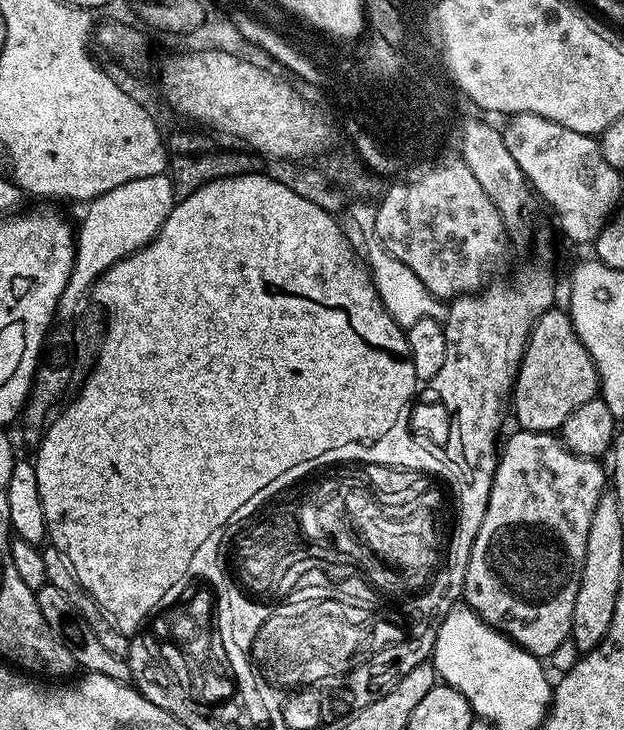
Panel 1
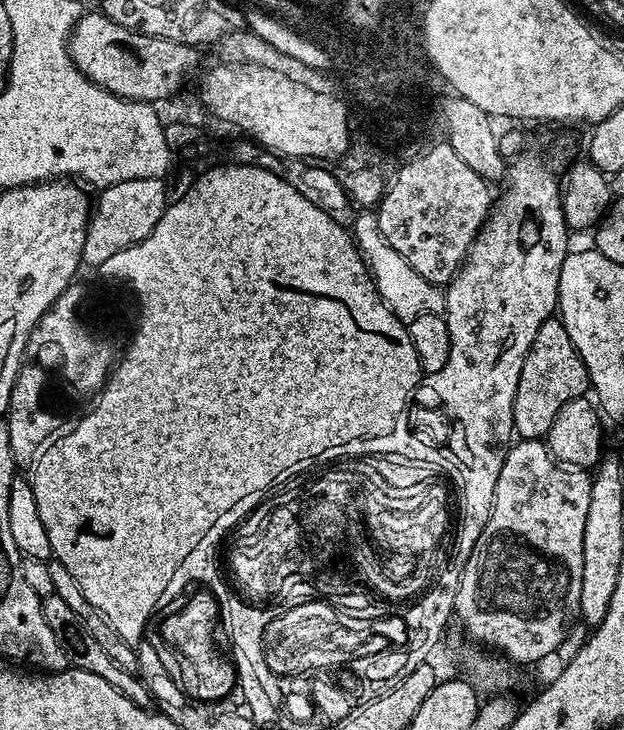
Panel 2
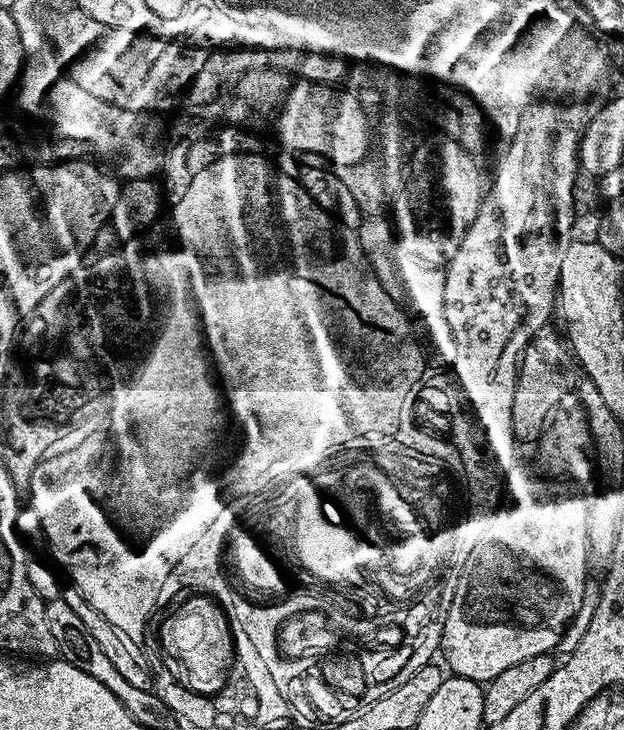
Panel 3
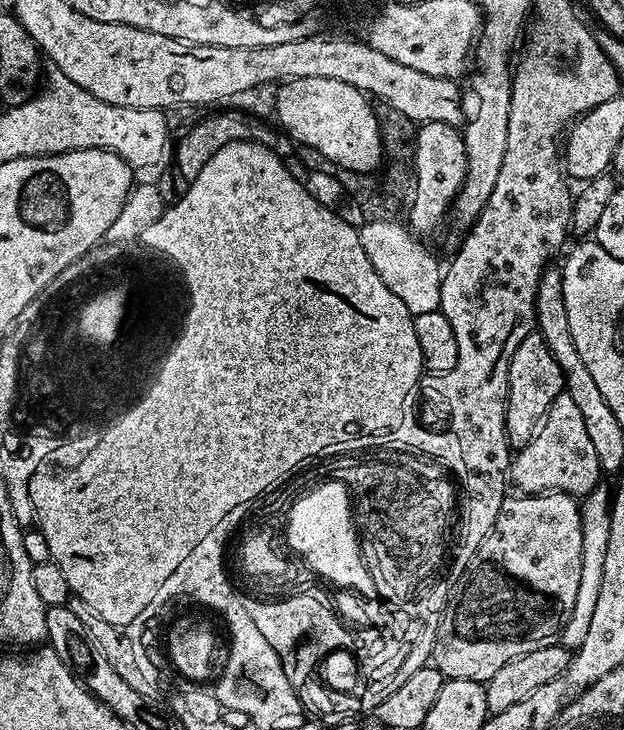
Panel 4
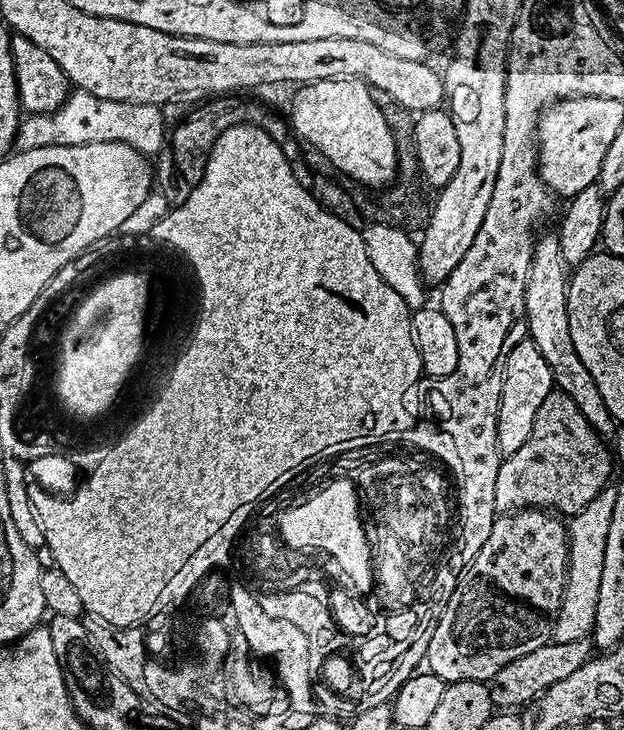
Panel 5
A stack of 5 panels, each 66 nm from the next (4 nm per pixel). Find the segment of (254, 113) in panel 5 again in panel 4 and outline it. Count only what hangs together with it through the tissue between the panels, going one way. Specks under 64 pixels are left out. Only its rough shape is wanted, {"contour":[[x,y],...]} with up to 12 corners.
{"contour":[[216,111],[177,144],[175,171],[191,182],[222,146],[253,140],[294,178],[309,169],[291,136],[259,116]]}

